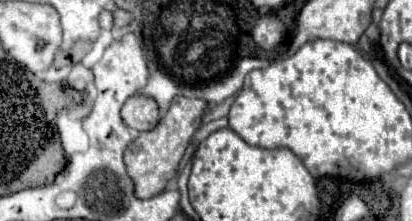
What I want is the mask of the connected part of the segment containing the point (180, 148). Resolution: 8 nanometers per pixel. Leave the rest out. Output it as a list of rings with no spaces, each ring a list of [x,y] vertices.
[[[178,96],[172,100],[172,106],[168,108],[168,112],[160,116],[160,122],[156,124],[156,128],[142,132],[136,140],[132,140],[128,144],[128,148],[124,152],[124,164],[126,164],[128,176],[134,182],[136,198],[152,198],[152,196],[160,194],[168,186],[168,182],[176,176],[184,150],[204,114],[204,106],[206,104],[202,100]]]

